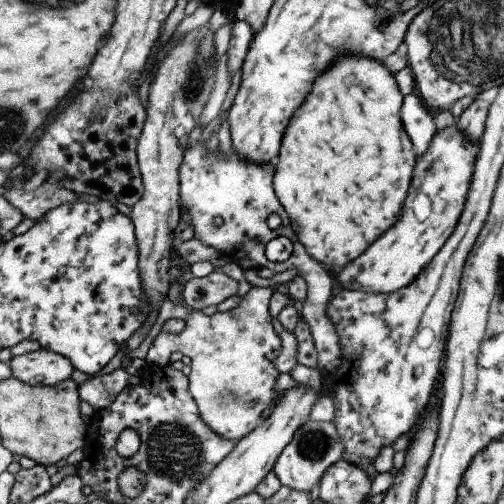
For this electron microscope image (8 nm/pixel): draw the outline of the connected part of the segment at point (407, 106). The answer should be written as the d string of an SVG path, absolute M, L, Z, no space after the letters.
M415 93L402 97L399 116L414 152L417 156L423 154L436 132L433 116Z

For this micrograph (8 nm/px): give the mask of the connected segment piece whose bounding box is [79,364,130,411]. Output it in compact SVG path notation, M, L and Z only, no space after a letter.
M123 366L105 376L87 378L79 385L81 400L90 404L95 411L109 408L129 384L130 375L123 370Z

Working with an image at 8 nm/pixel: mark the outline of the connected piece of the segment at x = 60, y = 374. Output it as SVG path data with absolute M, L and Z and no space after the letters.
M40 348L31 353L14 356L8 362L13 377L35 386L55 386L71 378L75 364L57 352Z

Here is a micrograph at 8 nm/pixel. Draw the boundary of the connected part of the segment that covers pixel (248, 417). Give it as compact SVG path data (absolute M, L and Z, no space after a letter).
M252 287L243 297L243 302L231 312L219 312L206 316L200 310L188 306L184 296L181 296L181 305L188 308L191 314L186 319L183 330L178 333L159 332L146 350L146 355L140 362L144 368L161 368L169 363L171 353L181 351L190 359L191 372L190 391L195 398L203 420L209 424L213 432L225 436L229 440L240 441L247 434L251 434L262 423L261 416L267 408L277 406L283 398L283 391L277 390L279 369L275 366L282 351L282 340L273 328L271 314L271 299L275 294L275 287Z

